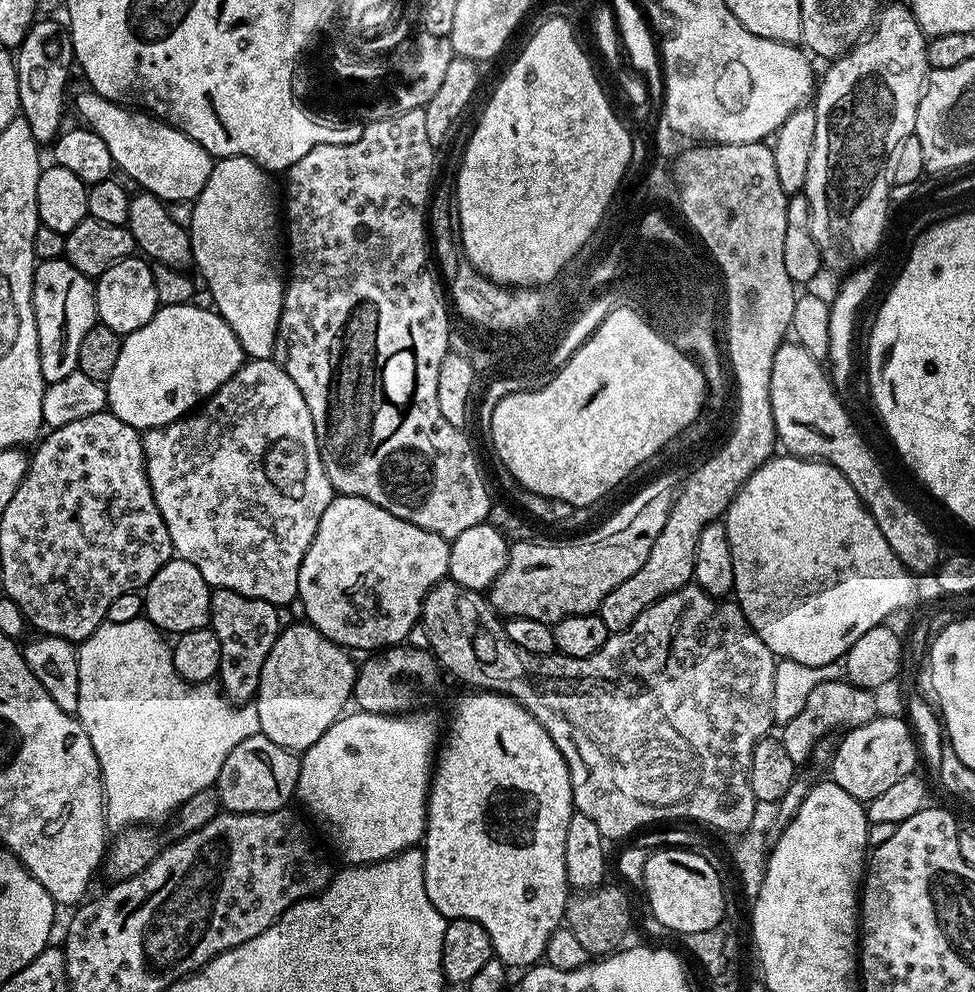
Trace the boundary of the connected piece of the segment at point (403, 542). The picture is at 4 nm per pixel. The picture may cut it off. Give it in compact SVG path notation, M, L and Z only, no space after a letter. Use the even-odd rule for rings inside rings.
M333 495L330 506L326 506L326 511L322 513L322 522L318 522L314 542L310 542L310 550L306 550L306 554L302 558L302 566L298 570L298 590L296 594L298 604L304 607L303 619L319 630L326 638L330 638L330 642L340 645L345 650L357 648L358 651L364 652L363 654L372 654L377 650L395 648L397 644L405 643L410 630L414 625L420 623L420 611L428 591L437 582L448 576L451 549L451 543L442 539L438 534L434 534L430 530L422 530L422 526L414 526L414 522L406 522L402 518L390 514L390 510L382 510L382 506L374 506L374 502L370 502L366 498Z

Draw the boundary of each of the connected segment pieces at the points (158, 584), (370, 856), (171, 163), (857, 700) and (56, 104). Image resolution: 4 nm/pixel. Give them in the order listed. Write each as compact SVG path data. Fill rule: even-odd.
M173 558L166 562L166 566L162 566L162 570L158 570L158 574L154 574L148 587L143 589L143 615L164 634L179 634L207 628L212 618L212 593L213 589L206 582L206 578L202 578L198 566Z
M352 710L350 713L351 711L349 711L347 714L341 715L340 719L335 720L330 726L330 730L326 730L326 734L322 734L322 738L318 738L318 742L314 742L314 746L310 746L300 756L296 796L308 807L309 814L324 827L325 834L332 839L333 846L340 851L345 865L376 864L379 860L388 860L400 852L405 852L407 848L417 847L424 839L424 831L428 825L428 785L432 782L434 757L437 755L438 745L442 740L442 720L440 724L439 718L434 713L420 711L412 710L407 714L389 714L387 712L374 714L359 710Z
M83 90L76 96L76 112L81 116L83 123L92 132L98 134L98 138L102 138L102 142L106 142L107 148L110 149L113 165L117 169L120 168L133 180L143 191L154 195L163 202L192 202L200 195L200 191L206 186L206 182L212 173L212 165L214 158L202 146L198 146L198 142L194 142L194 138L190 138L186 134L182 134L174 126L164 123L162 120L156 119L155 116L143 111L129 111L125 105L116 104L112 100L102 98L96 92L91 90Z
M847 679L822 682L822 686L817 686L809 695L804 709L779 729L778 738L782 742L782 746L786 746L788 757L798 766L804 766L804 763L811 758L812 751L831 732L840 734L847 729L857 728L876 719L878 715L876 696L877 693L873 689L859 688L849 684Z
M37 19L14 52L20 115L26 122L30 122L30 130L41 146L51 145L62 131L65 123L64 91L68 88L68 75L72 68L74 72L72 33L61 21L60 24L56 20Z

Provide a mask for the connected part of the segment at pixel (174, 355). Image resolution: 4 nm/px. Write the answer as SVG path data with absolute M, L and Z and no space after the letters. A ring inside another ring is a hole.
M199 303L182 306L160 306L156 313L138 330L127 333L122 339L122 350L114 366L114 374L106 381L108 408L122 422L138 430L161 428L180 420L200 407L208 397L214 395L223 384L244 365L245 354L234 330L211 307Z

